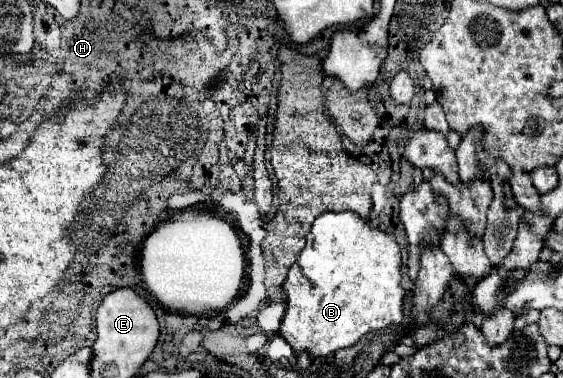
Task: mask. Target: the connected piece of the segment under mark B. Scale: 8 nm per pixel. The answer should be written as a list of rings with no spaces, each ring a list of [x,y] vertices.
[[[323,213],[313,223],[307,245],[301,251],[297,263],[289,269],[283,283],[287,295],[287,309],[281,321],[279,335],[291,345],[295,355],[307,353],[309,357],[327,357],[337,349],[347,349],[361,339],[397,327],[403,321],[403,297],[401,283],[401,253],[393,235],[373,229],[369,221],[351,213]]]

